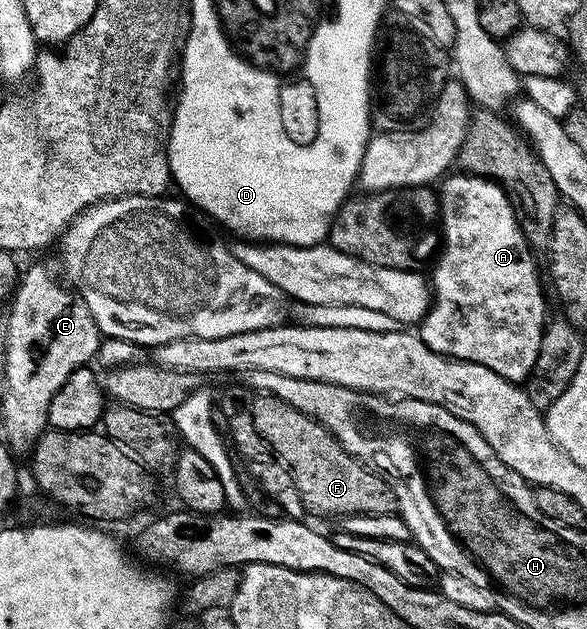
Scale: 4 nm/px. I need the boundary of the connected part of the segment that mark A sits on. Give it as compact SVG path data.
M465 172L454 173L447 173L441 179L442 191L436 194L440 249L433 259L434 271L428 274L432 305L422 317L420 337L428 348L432 348L432 352L443 354L445 358L475 362L484 368L492 368L492 372L512 383L522 384L529 378L536 356L540 356L540 340L548 321L546 298L542 295L542 282L538 279L538 266L534 263L535 251L526 240L510 197L497 182Z

